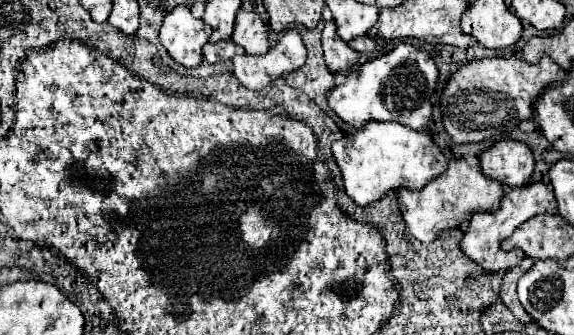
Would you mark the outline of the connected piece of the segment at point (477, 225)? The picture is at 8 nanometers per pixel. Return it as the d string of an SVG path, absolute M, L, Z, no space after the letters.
M532 182L532 184L522 186L522 188L512 188L512 192L508 192L502 198L502 206L498 212L478 212L472 216L470 228L460 242L462 252L488 272L500 272L500 270L514 268L524 260L522 250L504 252L500 248L500 242L504 238L508 238L526 220L530 220L532 216L538 216L538 214L558 214L554 192L544 182Z

